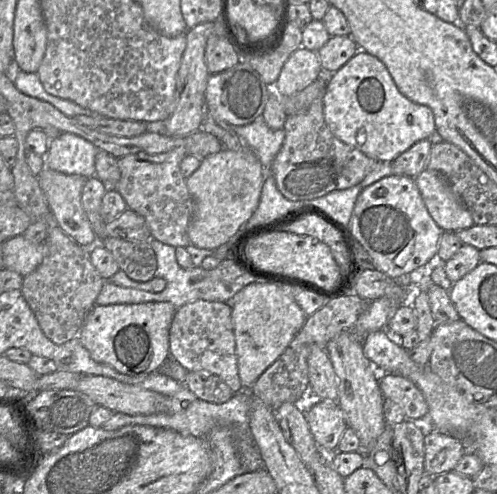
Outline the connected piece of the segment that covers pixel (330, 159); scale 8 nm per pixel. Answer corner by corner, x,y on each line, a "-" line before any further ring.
323,98
315,99
307,112
287,116
284,123
284,141
271,165
280,193
289,201
310,201
327,195
332,191
345,190
359,184
379,162
372,160
361,151
341,142
328,128
323,111

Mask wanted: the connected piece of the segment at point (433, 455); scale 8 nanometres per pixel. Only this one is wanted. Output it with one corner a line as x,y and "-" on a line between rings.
426,433
424,437
424,471
426,477
452,471
464,455
460,440
440,433

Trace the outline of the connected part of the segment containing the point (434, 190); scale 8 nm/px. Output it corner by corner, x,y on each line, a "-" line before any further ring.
425,169
414,179
430,216
443,232
475,225
469,210
438,172

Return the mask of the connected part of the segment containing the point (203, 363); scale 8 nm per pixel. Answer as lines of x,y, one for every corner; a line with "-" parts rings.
197,300
175,312
169,330
170,356
187,372
207,371
218,376
234,393
243,391
238,373
231,307
223,302

